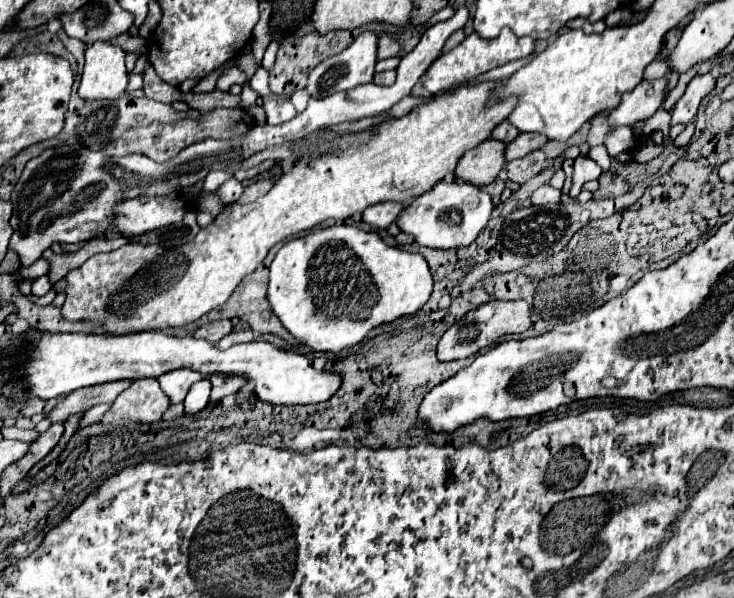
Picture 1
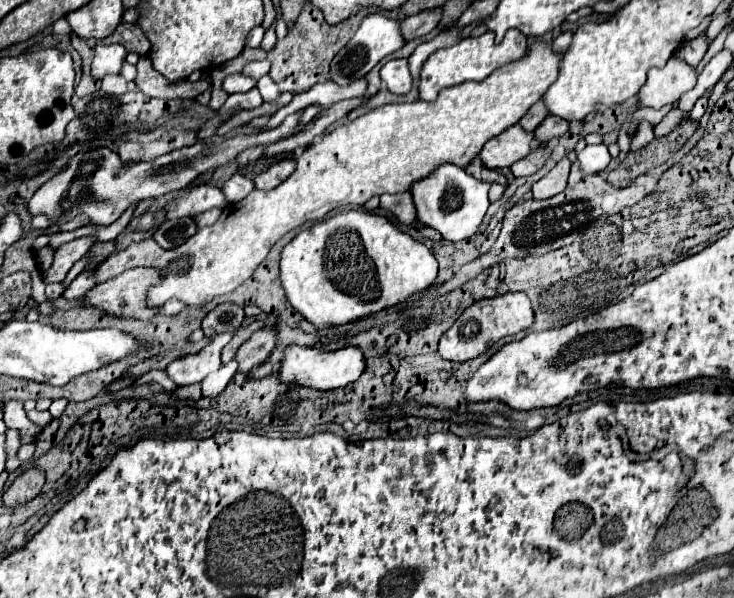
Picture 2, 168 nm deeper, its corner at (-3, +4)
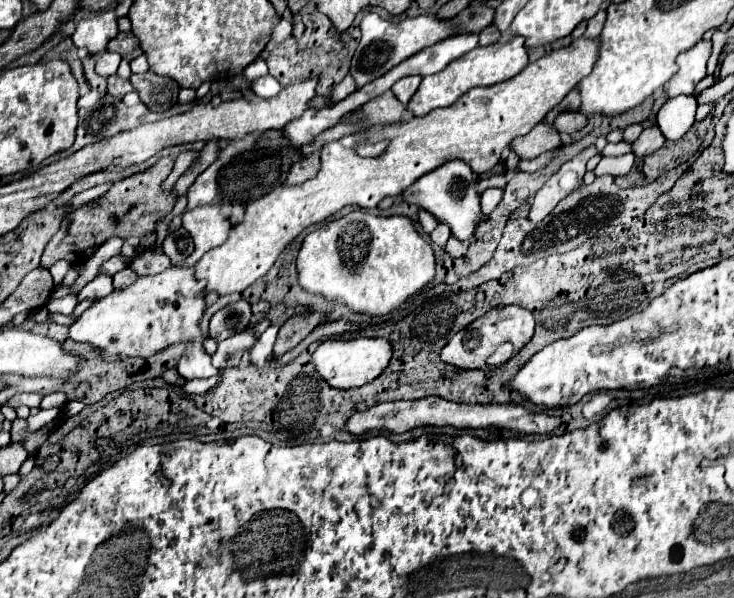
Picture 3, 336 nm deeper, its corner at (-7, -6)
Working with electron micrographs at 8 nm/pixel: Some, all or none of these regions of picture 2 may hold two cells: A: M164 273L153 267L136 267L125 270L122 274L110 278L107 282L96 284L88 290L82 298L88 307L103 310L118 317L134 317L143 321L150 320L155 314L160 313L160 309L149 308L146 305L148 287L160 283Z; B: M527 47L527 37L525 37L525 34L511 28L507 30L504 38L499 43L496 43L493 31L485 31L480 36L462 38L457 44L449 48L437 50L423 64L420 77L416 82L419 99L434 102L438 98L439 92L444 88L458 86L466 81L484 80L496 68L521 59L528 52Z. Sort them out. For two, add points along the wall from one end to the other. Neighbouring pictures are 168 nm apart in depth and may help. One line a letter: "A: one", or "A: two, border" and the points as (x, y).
A: one
B: one

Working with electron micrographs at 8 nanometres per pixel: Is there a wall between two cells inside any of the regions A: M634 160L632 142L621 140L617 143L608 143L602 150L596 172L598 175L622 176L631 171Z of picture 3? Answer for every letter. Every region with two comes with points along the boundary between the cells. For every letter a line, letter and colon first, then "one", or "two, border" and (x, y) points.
A: two, border (633, 153), (617, 155), (602, 156)

